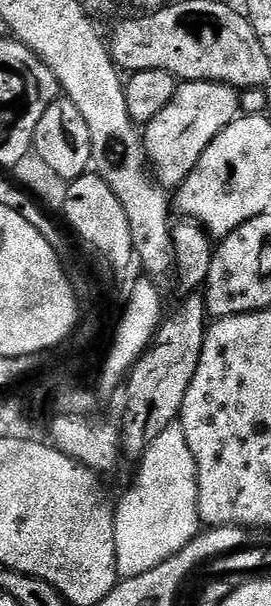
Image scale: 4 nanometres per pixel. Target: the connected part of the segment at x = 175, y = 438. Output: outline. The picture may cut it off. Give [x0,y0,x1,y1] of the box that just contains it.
[115,424,202,579]

